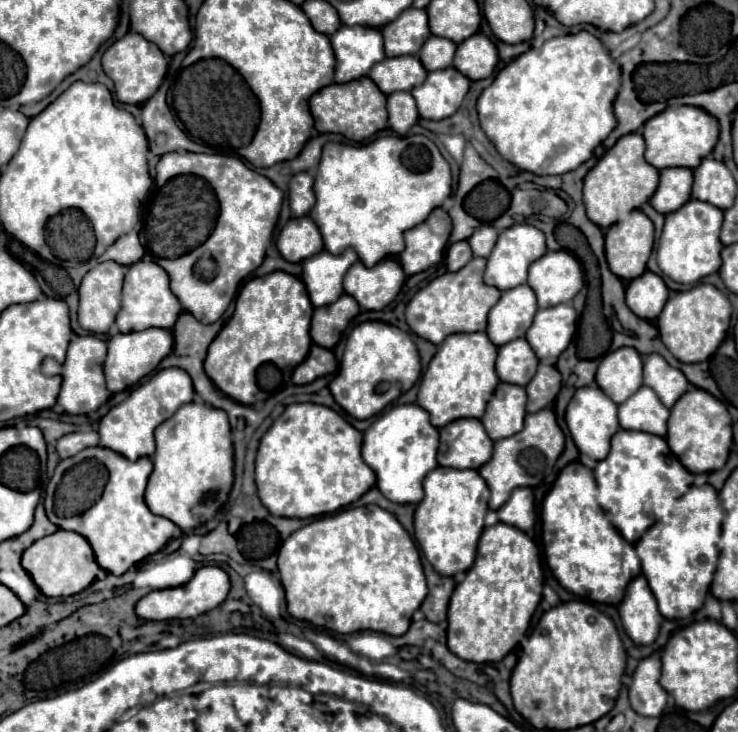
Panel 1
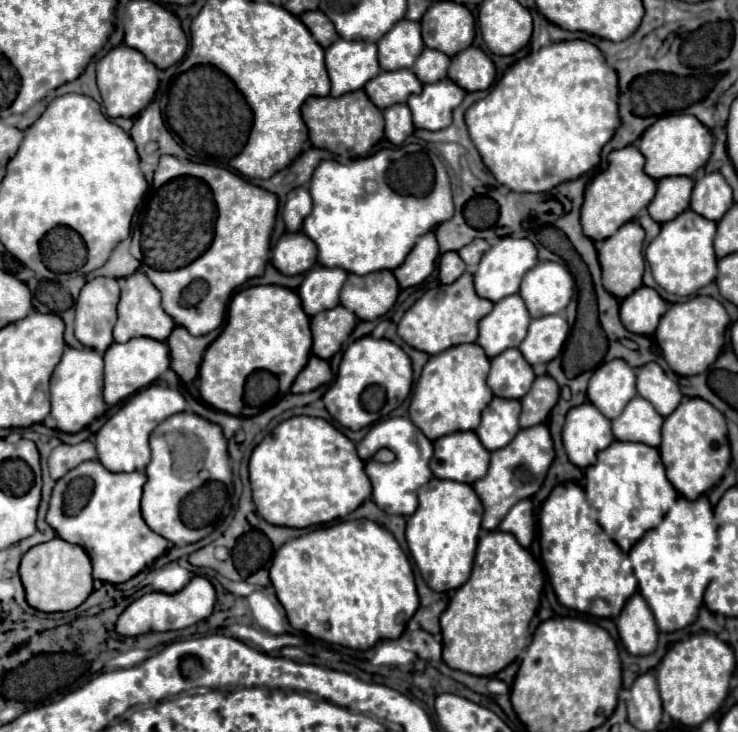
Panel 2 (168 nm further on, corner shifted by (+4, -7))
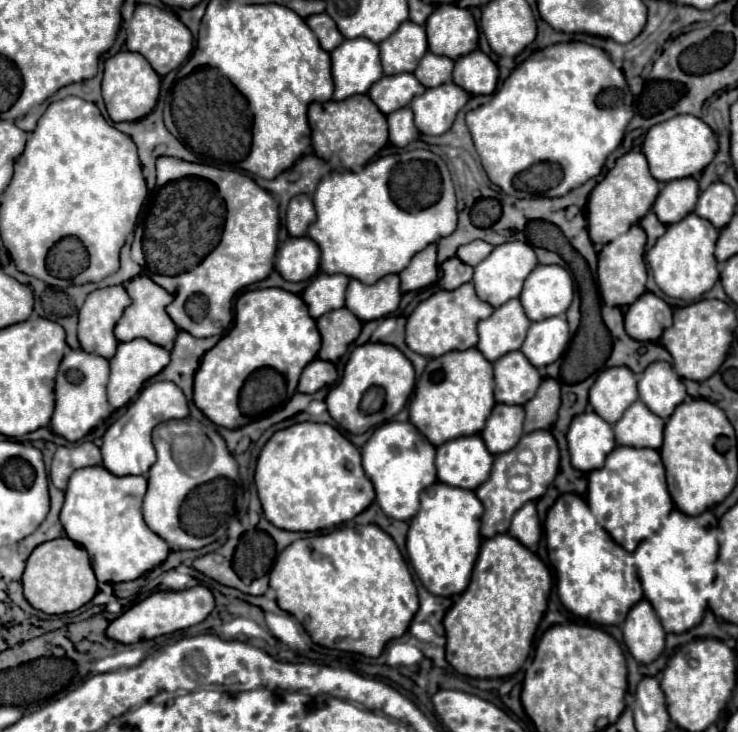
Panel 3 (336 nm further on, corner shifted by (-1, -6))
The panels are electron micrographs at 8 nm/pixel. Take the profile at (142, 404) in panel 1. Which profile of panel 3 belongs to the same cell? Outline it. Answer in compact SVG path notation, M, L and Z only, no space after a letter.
M154 381L150 385L146 385L142 389L142 393L138 395L138 399L134 403L128 405L126 413L120 415L104 433L102 437L102 459L104 459L104 467L116 475L116 477L124 477L124 475L146 475L148 469L154 465L156 459L156 451L150 439L152 429L162 423L162 421L170 421L170 419L184 419L188 415L188 405L186 405L186 397L182 393L182 389L172 383L172 381Z

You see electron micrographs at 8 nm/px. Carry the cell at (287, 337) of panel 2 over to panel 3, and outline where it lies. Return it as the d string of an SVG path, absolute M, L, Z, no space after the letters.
M254 289L235 300L234 327L204 357L194 375L194 405L214 423L226 429L240 429L250 423L238 409L238 393L244 379L260 367L272 367L286 377L288 391L296 393L302 369L316 359L320 333L306 311L301 295L284 289Z

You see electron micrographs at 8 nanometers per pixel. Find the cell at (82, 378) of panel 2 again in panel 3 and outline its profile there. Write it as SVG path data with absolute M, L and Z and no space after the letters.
M76 349L64 355L58 375L56 375L56 389L54 389L56 407L54 407L54 415L50 421L52 433L74 443L74 441L80 441L86 433L90 433L100 421L112 415L114 407L106 399L108 373L110 373L108 361L98 355L84 353L82 349Z

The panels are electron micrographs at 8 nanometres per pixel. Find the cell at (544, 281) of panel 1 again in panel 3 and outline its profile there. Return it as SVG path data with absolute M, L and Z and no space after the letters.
M536 265L526 277L520 303L530 321L542 321L566 313L574 297L570 273L560 265Z

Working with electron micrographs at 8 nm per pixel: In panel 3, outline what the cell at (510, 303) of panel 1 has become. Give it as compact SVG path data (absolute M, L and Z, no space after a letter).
M518 299L506 301L502 307L494 309L494 313L478 323L478 345L476 349L494 363L498 357L518 351L526 339L526 331L530 327L530 319L522 311Z

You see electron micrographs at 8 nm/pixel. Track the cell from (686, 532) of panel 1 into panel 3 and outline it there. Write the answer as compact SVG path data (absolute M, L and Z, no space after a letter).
M674 509L650 539L644 539L634 553L628 552L642 585L642 599L650 601L662 621L662 627L666 627L666 633L684 633L702 621L706 599L700 597L700 587L714 581L718 541L718 519L710 511L690 517Z

